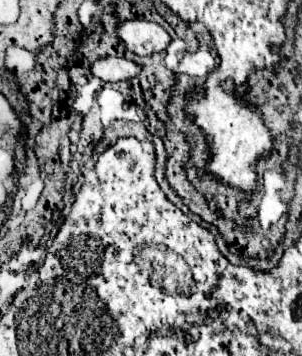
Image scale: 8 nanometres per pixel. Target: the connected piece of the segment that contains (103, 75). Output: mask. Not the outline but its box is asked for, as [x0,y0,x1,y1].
[91,56,139,82]

